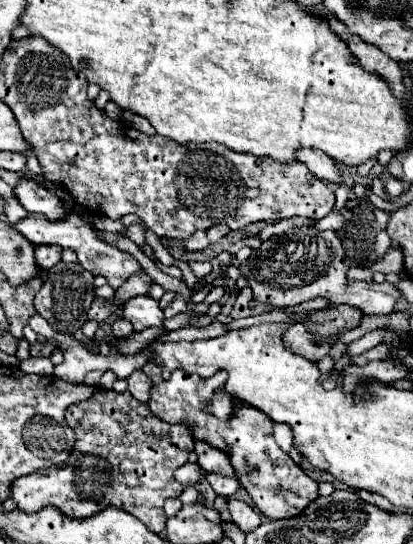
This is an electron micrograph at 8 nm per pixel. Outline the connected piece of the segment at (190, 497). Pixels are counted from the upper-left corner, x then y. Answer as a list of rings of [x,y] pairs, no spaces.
[[[194,486],[186,487],[183,493],[181,493],[181,495],[179,496],[179,498],[183,504],[190,504],[196,502],[204,503],[203,497]]]

